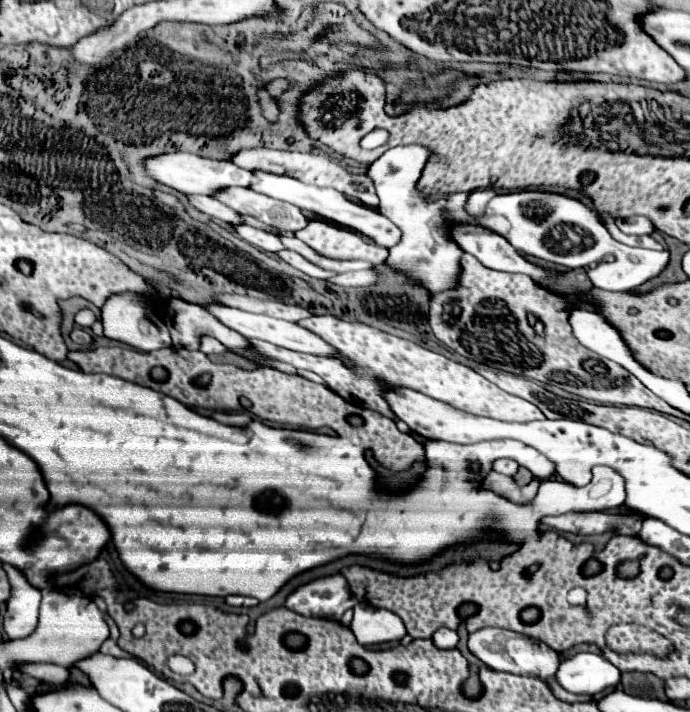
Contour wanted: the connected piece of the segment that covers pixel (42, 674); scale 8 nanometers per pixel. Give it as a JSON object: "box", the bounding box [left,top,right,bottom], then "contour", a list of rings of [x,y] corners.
{"box":[17,663,67,685],"contour":[[[21,663],[17,667],[17,671],[27,673],[31,677],[37,677],[45,683],[53,683],[53,685],[61,685],[67,681],[67,669],[59,667],[59,665],[51,665],[51,663]]]}

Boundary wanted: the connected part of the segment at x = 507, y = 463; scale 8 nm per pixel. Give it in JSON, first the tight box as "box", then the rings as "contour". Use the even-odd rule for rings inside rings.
{"box":[493,459,519,475],"contour":[[[497,459],[497,461],[493,463],[493,469],[499,471],[499,473],[505,473],[505,475],[515,475],[517,467],[519,467],[519,465],[517,465],[513,459]]]}

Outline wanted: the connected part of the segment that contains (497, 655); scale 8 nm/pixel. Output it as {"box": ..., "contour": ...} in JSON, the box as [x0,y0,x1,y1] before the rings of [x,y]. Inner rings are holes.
{"box":[469,629,559,679],"contour":[[[479,629],[469,635],[469,651],[479,657],[487,667],[515,673],[515,675],[527,675],[527,677],[537,677],[537,679],[549,679],[557,673],[559,667],[559,655],[547,647],[541,641],[535,641],[531,637],[525,637],[515,631],[507,629]]]}

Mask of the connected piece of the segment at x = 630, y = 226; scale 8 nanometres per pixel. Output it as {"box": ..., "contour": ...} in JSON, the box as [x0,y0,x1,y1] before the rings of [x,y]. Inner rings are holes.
{"box":[617,217,655,235],"contour":[[[629,217],[629,219],[617,219],[617,227],[623,233],[629,235],[651,235],[655,231],[655,225],[647,217]]]}

